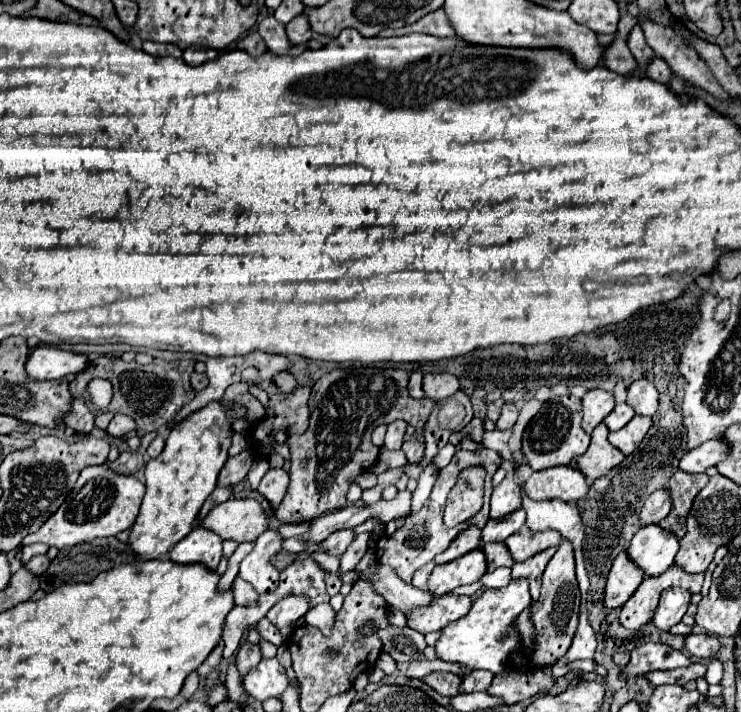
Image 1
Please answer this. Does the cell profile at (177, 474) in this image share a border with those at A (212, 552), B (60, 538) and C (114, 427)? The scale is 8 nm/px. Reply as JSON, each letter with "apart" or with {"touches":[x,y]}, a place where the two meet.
{"A":{"touches":[180,539]},"B":{"touches":[140,506]},"C":"apart"}

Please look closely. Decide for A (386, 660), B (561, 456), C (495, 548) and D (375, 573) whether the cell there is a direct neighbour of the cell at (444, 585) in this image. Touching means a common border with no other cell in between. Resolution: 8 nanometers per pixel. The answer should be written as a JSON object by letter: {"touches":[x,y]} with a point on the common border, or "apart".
{"A":"apart","B":"apart","C":{"touches":[485,557]},"D":{"touches":[430,592]}}

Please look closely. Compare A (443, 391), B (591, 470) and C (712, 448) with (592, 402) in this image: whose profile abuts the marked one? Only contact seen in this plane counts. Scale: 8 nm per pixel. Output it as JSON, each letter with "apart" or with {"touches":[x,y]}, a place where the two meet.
{"A":"apart","B":{"touches":[596,426]},"C":"apart"}

